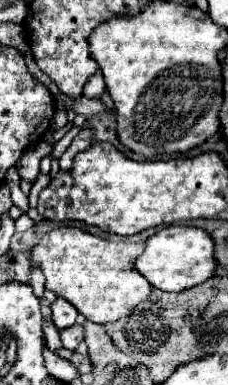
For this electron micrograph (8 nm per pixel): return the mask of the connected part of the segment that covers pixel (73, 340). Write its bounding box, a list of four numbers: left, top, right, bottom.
[60,324,84,350]

